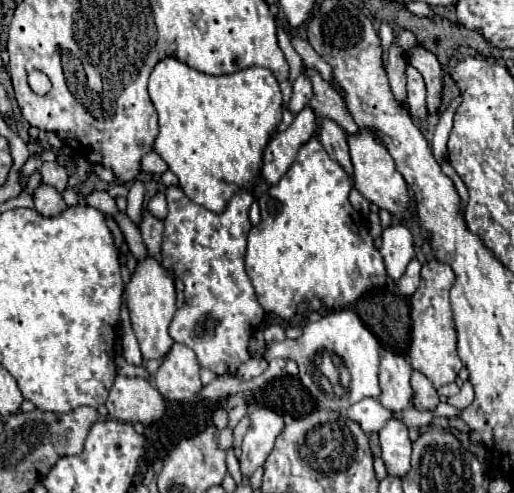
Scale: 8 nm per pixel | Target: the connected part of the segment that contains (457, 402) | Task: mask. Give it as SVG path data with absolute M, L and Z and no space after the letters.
M466 381L456 396L448 398L448 404L452 404L454 408L466 408L466 406L470 406L472 400L474 400L474 390L472 390L472 384Z

